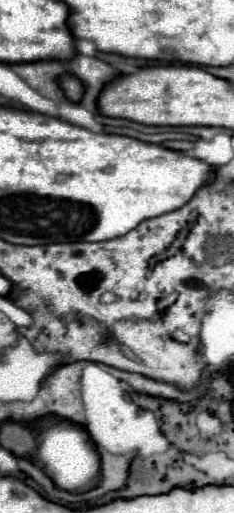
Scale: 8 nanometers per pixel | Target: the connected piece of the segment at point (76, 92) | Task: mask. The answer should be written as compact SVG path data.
M63 75L63 77L59 79L59 83L61 83L65 95L67 95L71 101L79 101L79 99L81 99L83 87L81 87L81 83L79 83L77 79L73 79L71 75Z

